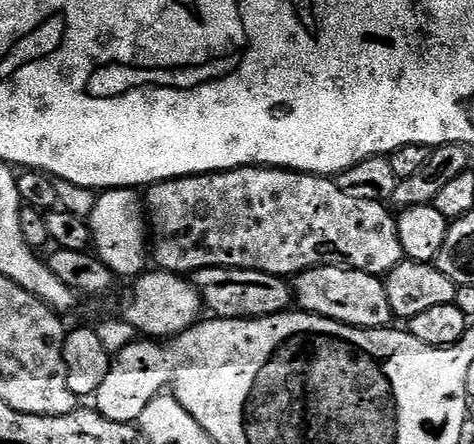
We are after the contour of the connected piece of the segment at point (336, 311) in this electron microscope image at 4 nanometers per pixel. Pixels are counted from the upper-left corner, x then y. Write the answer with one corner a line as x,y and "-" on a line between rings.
322,264
299,273
293,280
293,300
312,316
324,316
354,328
386,328
393,320
384,281
356,268

